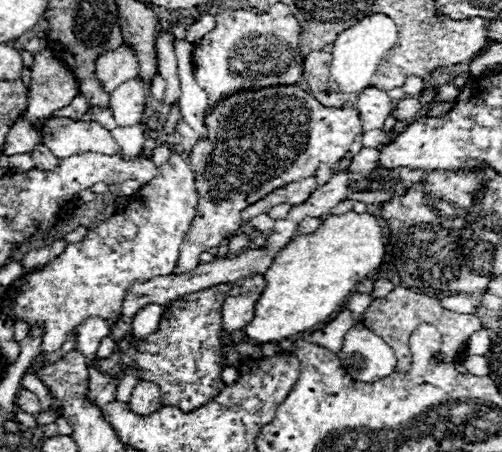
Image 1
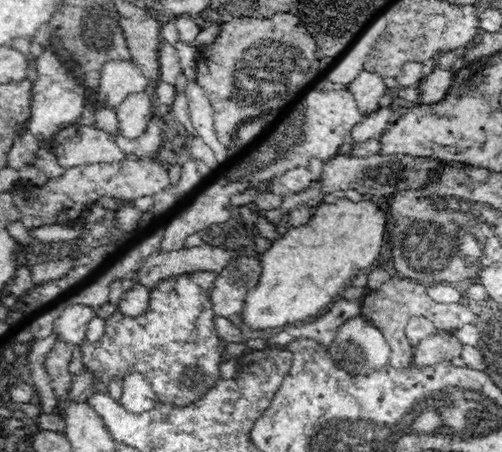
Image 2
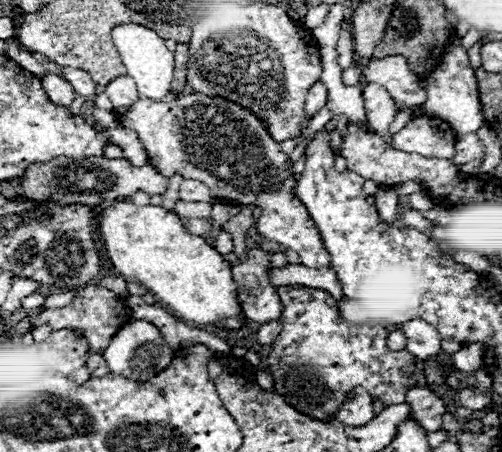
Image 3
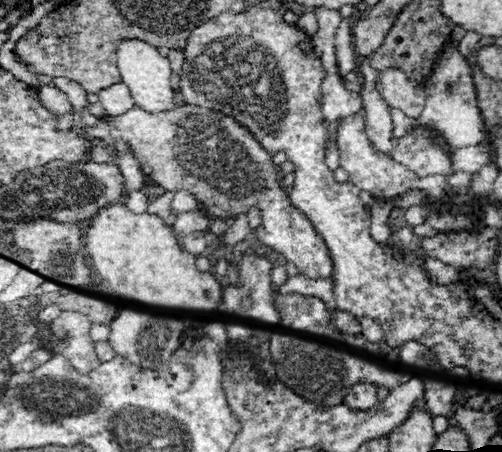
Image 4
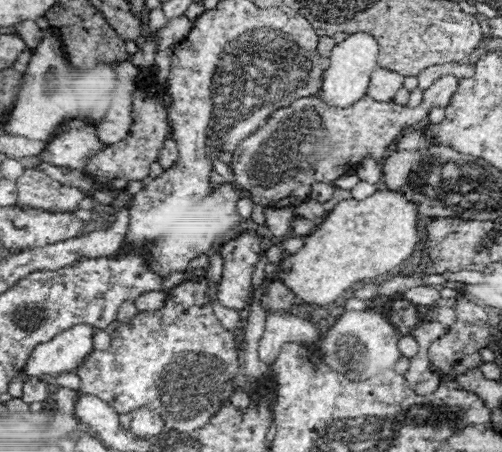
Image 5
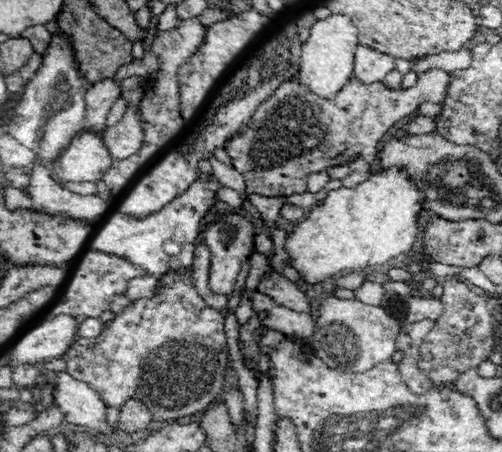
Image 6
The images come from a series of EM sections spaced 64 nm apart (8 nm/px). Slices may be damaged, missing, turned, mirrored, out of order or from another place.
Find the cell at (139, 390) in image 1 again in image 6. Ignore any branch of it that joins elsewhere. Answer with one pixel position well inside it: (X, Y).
(133, 416)

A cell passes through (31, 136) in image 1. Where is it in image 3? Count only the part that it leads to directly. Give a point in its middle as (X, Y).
(487, 137)

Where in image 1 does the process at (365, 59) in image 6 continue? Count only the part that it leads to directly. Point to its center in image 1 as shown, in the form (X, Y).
(374, 106)

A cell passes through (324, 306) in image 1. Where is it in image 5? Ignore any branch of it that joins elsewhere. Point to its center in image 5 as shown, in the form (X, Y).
(360, 241)

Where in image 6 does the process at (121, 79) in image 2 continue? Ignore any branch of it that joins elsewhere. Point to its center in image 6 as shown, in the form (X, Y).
(99, 98)

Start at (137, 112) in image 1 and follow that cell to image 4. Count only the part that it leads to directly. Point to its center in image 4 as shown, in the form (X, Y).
(377, 118)

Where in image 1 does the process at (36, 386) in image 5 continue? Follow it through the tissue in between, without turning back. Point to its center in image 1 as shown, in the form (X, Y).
(27, 401)

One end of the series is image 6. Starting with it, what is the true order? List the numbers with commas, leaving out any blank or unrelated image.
6, 5, 4, 3, 2, 1

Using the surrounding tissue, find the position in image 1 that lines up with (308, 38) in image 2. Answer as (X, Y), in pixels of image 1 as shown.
(299, 27)

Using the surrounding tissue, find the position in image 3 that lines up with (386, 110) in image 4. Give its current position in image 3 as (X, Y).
(389, 101)

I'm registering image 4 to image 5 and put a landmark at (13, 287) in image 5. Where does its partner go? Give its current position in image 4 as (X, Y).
(481, 308)

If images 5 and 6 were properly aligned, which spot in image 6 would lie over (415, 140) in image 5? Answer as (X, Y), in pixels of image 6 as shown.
(405, 130)

